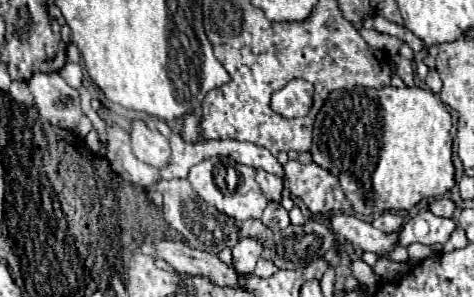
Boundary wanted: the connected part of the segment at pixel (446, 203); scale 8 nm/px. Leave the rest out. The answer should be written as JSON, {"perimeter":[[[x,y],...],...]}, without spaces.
{"perimeter":[[[436,198],[432,204],[430,204],[430,212],[434,216],[440,216],[440,218],[452,218],[452,212],[454,212],[454,202],[448,200],[448,198]]]}

